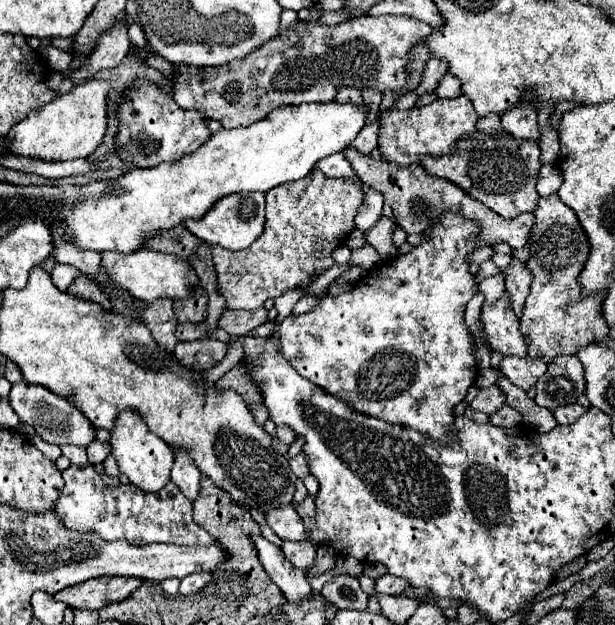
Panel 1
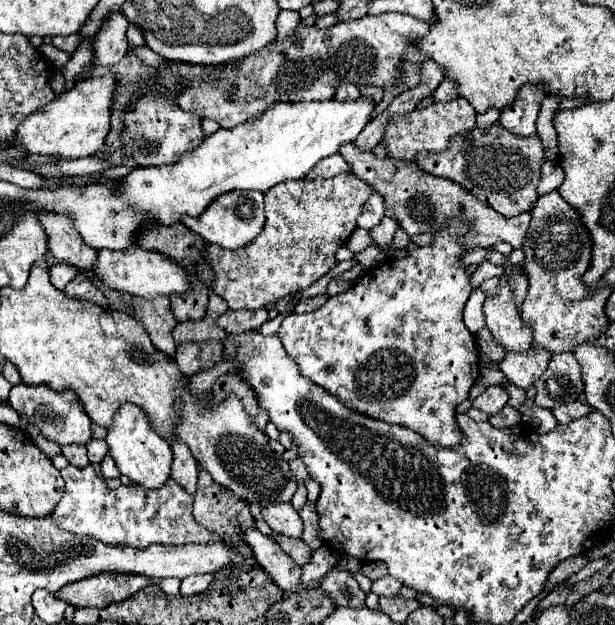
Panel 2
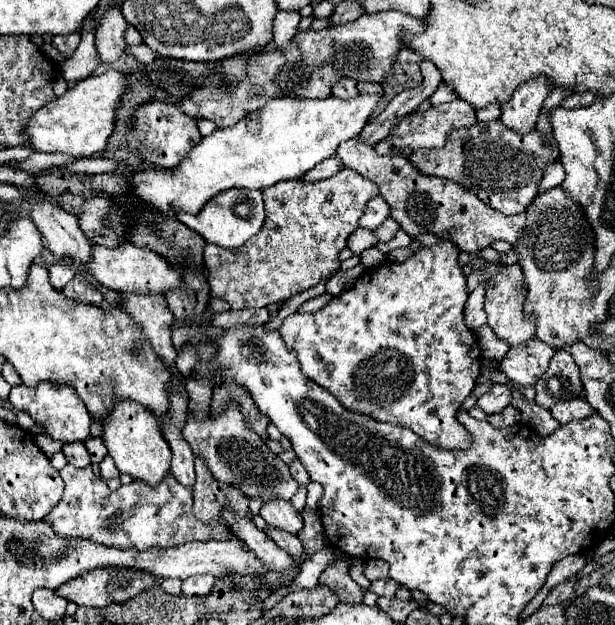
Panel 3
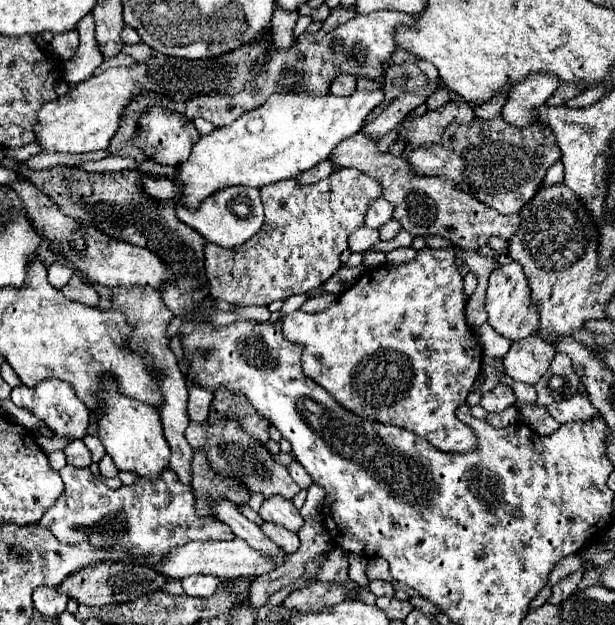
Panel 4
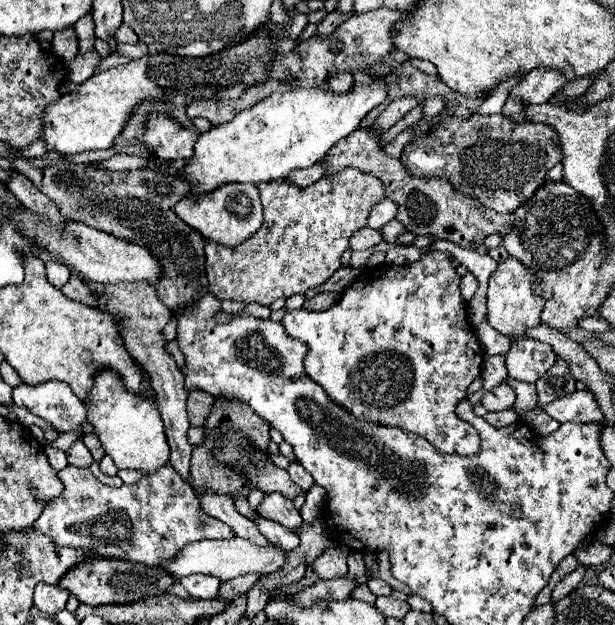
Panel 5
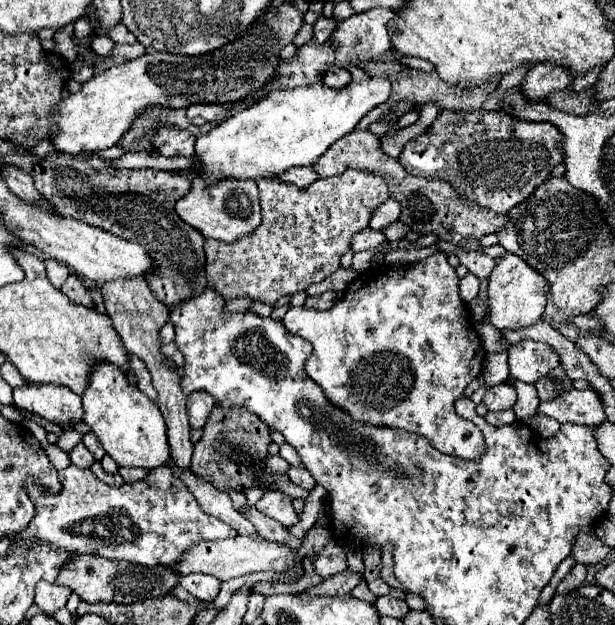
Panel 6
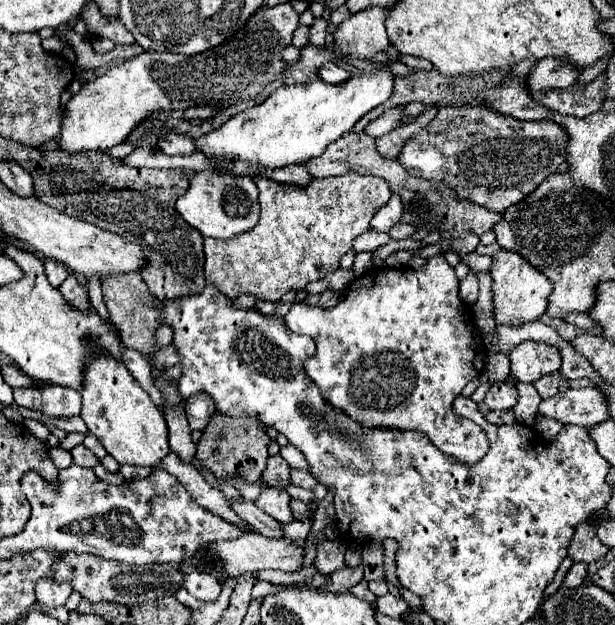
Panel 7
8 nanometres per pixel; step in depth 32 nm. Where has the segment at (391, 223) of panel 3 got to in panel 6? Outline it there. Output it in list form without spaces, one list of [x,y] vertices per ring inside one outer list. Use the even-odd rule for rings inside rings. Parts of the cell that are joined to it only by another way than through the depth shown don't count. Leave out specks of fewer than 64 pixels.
[[[396,222],[396,224],[392,224],[392,226],[388,226],[384,230],[384,234],[386,234],[386,238],[390,242],[403,239],[408,232],[410,232],[410,228],[406,224],[402,224],[402,222]]]

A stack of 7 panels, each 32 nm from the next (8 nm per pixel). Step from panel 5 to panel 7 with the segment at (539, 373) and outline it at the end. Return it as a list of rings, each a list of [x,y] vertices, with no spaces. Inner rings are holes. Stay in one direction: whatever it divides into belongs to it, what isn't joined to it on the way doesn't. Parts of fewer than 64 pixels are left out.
[[[522,342],[510,352],[510,372],[516,380],[526,384],[536,382],[550,372],[558,372],[560,364],[560,350],[544,342]]]

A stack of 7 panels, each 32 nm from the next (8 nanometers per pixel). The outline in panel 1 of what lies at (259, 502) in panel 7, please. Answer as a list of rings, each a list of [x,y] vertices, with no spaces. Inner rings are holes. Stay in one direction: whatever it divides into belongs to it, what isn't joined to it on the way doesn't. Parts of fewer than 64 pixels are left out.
[[[292,504],[282,506],[282,508],[272,508],[266,514],[268,526],[284,540],[306,540],[304,536],[304,524],[298,512],[294,510]]]

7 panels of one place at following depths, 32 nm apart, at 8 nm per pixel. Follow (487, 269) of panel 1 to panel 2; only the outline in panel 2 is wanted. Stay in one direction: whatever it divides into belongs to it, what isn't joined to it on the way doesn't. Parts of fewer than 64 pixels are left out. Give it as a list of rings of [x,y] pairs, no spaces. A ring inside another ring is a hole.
[[[484,260],[477,268],[477,270],[471,274],[470,284],[473,288],[477,288],[481,283],[489,278],[501,276],[504,272],[504,267],[495,265],[491,262]]]

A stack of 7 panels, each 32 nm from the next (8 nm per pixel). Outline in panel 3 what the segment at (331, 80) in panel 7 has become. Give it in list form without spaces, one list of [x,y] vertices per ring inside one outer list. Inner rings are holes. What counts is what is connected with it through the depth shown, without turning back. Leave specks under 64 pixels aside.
[[[340,78],[340,80],[334,84],[332,94],[338,96],[338,98],[352,98],[352,96],[356,96],[356,94],[358,94],[358,90],[356,90],[356,80],[352,80],[352,78]]]

